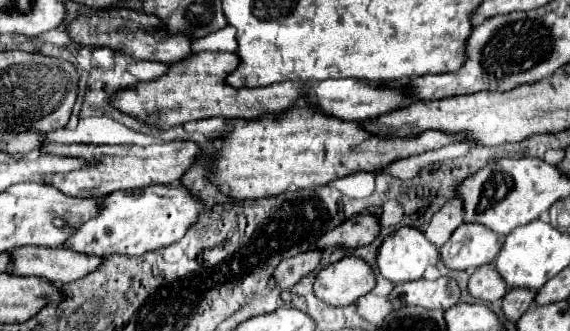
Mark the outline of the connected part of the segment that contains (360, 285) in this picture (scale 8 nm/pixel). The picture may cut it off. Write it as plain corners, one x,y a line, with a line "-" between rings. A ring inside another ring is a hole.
344,257
320,269
314,279
314,295
336,307
352,305
358,297
374,287
374,273
370,265
356,257

